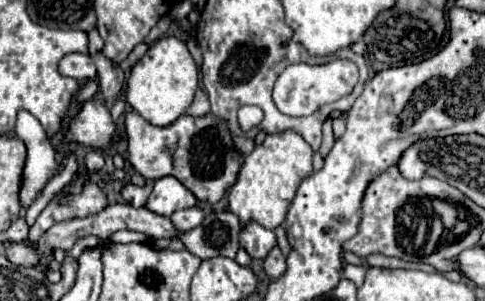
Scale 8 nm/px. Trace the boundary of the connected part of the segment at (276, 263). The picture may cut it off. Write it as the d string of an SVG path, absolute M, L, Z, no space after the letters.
M273 247L267 253L267 257L263 261L263 269L269 275L269 279L277 279L277 277L283 275L283 271L285 271L285 255L279 251L279 247Z

